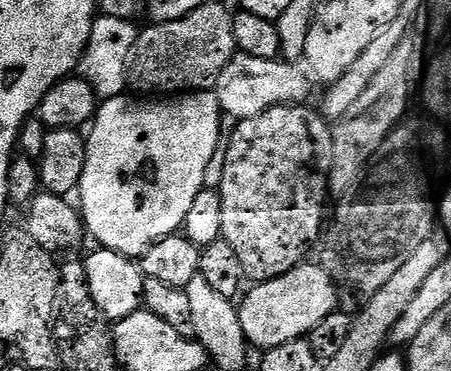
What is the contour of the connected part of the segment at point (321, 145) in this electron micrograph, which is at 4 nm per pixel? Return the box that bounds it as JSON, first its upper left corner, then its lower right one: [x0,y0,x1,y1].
[219,104,333,281]

